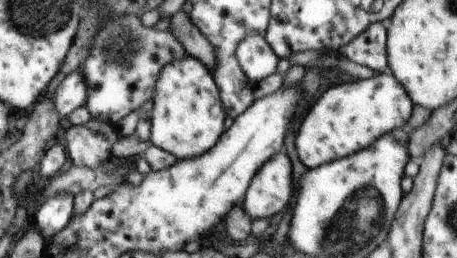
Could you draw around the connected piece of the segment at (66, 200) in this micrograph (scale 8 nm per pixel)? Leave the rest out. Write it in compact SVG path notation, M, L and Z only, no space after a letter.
M58 193L42 203L38 210L31 214L32 224L40 228L46 242L62 232L73 218L74 195Z

